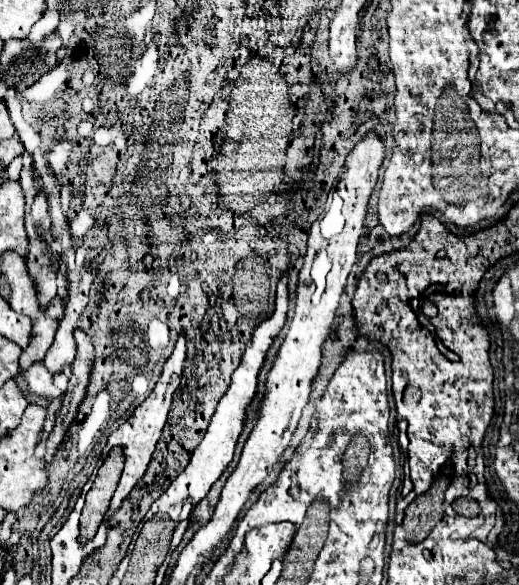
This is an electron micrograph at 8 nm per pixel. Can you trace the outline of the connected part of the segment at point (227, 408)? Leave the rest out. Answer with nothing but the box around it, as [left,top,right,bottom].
[148,276,288,550]

